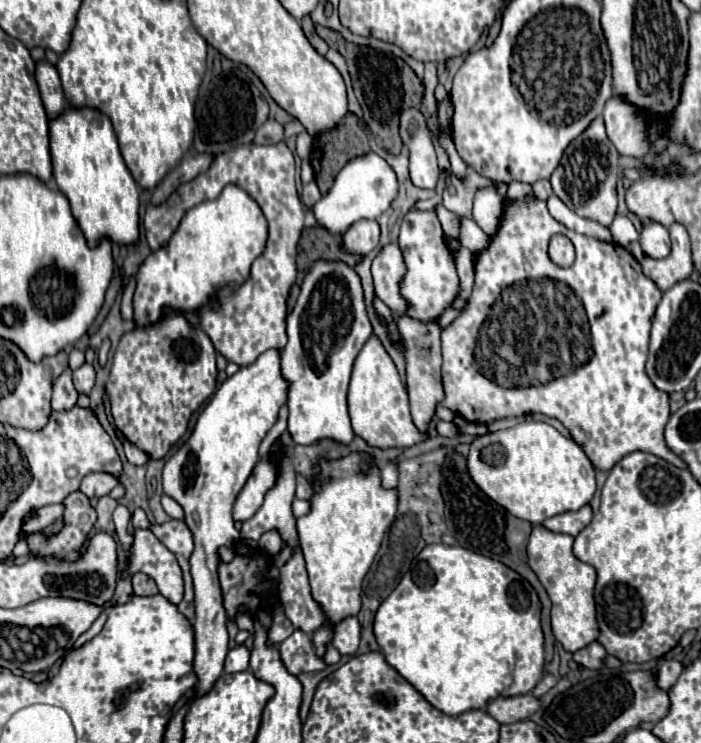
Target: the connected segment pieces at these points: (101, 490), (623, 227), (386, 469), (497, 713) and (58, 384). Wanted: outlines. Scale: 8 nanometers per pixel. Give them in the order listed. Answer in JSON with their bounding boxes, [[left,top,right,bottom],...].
[[80,473,118,497],[610,215,638,247],[380,463,398,489],[488,695,540,723],[52,367,78,411]]

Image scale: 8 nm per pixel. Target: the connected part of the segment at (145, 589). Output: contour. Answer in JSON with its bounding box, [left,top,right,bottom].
[132,573,158,596]

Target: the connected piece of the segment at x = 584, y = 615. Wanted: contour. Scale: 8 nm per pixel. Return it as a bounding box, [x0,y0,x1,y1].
[528,525,598,653]

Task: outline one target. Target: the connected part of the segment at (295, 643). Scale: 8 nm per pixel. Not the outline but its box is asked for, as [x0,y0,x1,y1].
[278,631,327,675]

